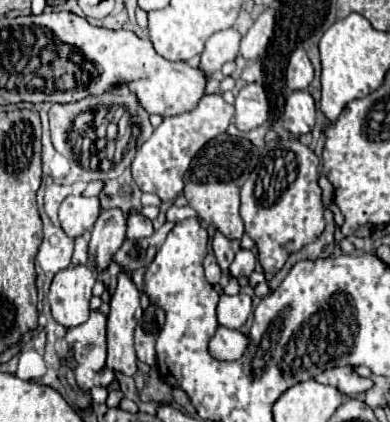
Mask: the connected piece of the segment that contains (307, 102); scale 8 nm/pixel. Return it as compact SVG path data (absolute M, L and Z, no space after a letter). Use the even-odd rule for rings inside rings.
M292 91L284 105L284 127L294 135L304 135L312 131L316 123L316 105L312 95L302 91Z

